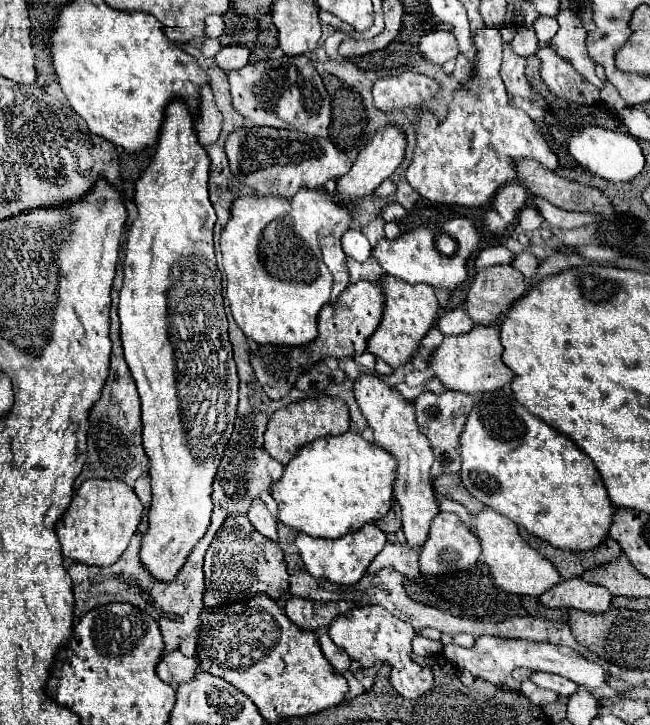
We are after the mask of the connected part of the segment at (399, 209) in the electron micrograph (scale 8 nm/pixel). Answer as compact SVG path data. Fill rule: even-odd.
M387 204L387 206L383 206L383 210L381 210L381 216L385 218L385 222L391 222L391 220L399 220L399 218L403 218L405 216L405 208L401 206L401 204Z

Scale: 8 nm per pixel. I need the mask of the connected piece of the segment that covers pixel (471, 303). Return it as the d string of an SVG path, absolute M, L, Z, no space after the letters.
M509 264L485 268L477 272L477 280L471 284L471 290L465 298L465 312L477 326L495 326L499 324L499 318L503 312L509 310L509 306L525 294L525 278L511 268Z

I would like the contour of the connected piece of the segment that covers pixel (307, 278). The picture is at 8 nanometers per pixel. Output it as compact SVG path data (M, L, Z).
M385 128L359 152L335 192L301 188L289 202L277 196L241 196L221 234L227 300L237 326L259 344L303 346L317 338L317 314L349 286L341 236L351 228L351 204L375 192L393 174L405 152L405 134Z

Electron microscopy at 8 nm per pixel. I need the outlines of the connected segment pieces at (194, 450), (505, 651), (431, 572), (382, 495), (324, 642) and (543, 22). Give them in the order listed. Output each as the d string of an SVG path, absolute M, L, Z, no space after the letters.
M173 100L165 110L157 150L135 184L139 218L127 230L125 278L119 292L121 342L127 366L141 396L143 448L149 456L153 500L147 512L149 528L141 544L141 562L157 580L173 580L195 542L205 534L213 512L211 482L233 432L237 410L237 368L227 336L221 298L221 274L213 252L215 210L209 200L209 154L199 144L195 118L185 102Z
M477 636L475 644L471 648L461 648L457 644L447 644L445 648L447 660L451 660L457 668L469 670L475 678L483 678L491 684L497 684L501 688L517 688L517 682L511 678L511 672L515 668L529 668L529 670L543 670L543 672L555 672L559 676L565 676L573 680L575 684L587 686L589 690L597 690L605 684L607 672L597 666L595 662L583 658L575 650L567 646L557 644L545 644L545 642L525 642L521 638L497 638L497 636Z
M439 512L433 522L431 522L431 530L429 530L429 538L423 544L423 552L421 552L421 572L425 576L437 576L437 574L445 574L445 572L457 572L463 568L469 568L477 562L481 554L481 546L479 540L473 532L467 530L467 526L451 512Z
M355 432L325 436L305 444L285 466L283 476L271 484L279 506L277 520L297 532L321 538L341 538L367 522L383 518L393 502L395 458Z
M321 634L321 636L319 636L319 644L321 644L321 650L323 650L325 658L331 662L331 666L333 666L337 672L345 674L345 672L349 670L349 666L351 666L351 660L349 660L349 656L345 654L345 650L341 650L339 646L335 646L335 642L329 638L329 634Z
M541 16L541 18L537 18L537 20L533 22L533 30L535 30L539 42L547 44L547 42L551 42L551 38L557 34L559 24L557 24L555 18L545 18L545 16Z

